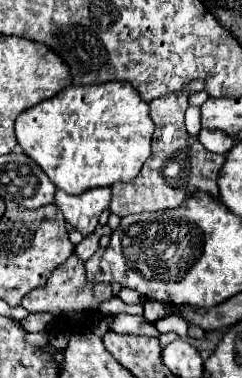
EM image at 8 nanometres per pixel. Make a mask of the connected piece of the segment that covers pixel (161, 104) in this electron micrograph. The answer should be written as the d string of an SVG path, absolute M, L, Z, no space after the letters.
M193 79L189 81L181 91L157 97L149 103L151 107L151 119L155 121L155 133L153 133L153 153L145 161L141 173L129 181L129 183L113 183L113 199L109 211L125 217L129 213L141 213L141 211L161 211L169 207L179 207L181 199L189 191L201 189L209 191L213 197L217 197L217 175L219 169L225 163L225 155L221 153L211 153L207 151L197 137L189 135L183 123L183 115L189 107L189 93L199 93L203 91L203 79Z

